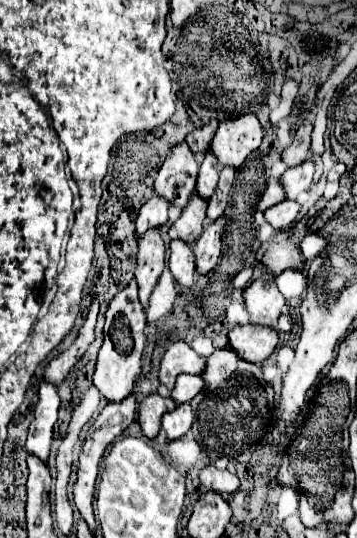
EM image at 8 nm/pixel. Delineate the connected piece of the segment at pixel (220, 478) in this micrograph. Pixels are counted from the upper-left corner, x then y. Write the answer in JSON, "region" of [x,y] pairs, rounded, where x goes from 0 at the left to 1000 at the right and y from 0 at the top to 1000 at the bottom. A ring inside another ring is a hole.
{"region":[[[583,864],[560,875],[560,901],[605,916],[655,916],[672,901],[667,887],[644,875],[616,875],[599,864]]]}

